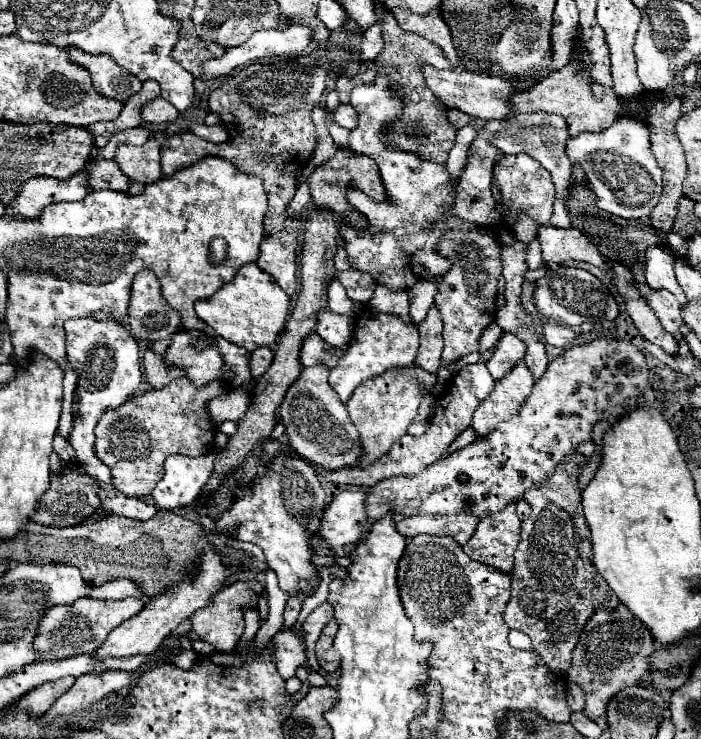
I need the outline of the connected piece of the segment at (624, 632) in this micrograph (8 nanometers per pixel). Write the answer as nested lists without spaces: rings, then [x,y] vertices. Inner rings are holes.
[[[624,604],[616,610],[596,610],[580,634],[580,640],[572,652],[572,666],[566,672],[566,678],[576,682],[586,694],[582,712],[594,722],[606,722],[608,700],[612,700],[620,688],[640,686],[640,680],[650,670],[650,656],[654,650],[654,640],[648,628],[634,614],[630,614]]]

